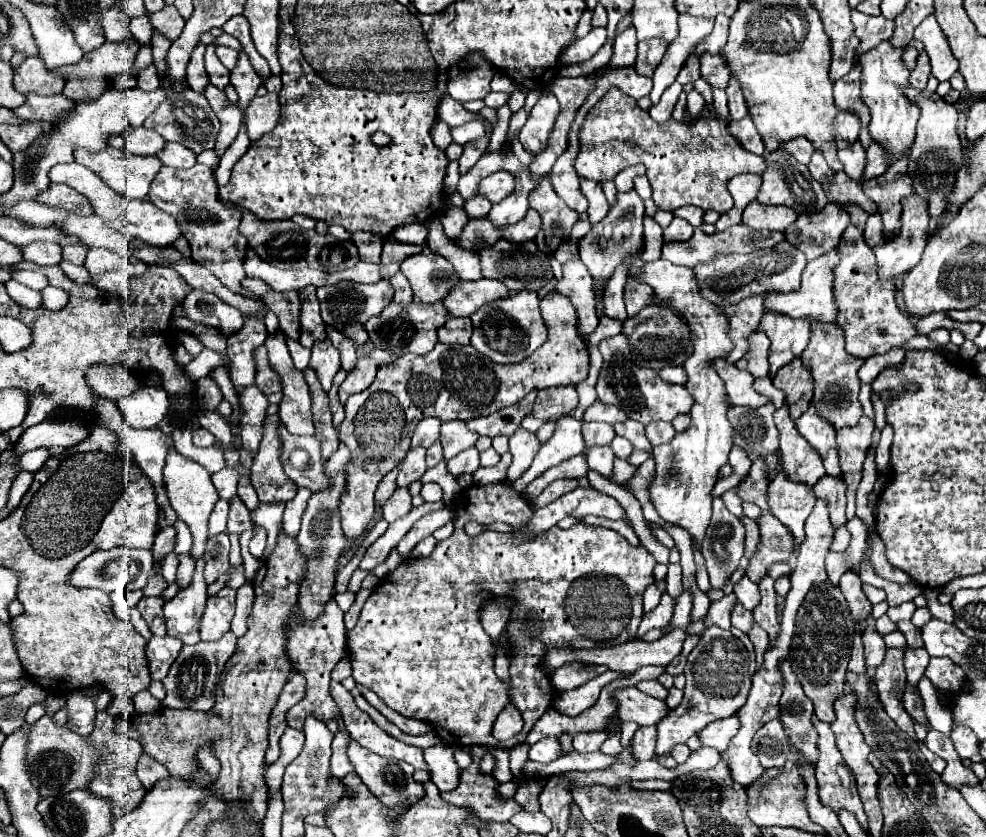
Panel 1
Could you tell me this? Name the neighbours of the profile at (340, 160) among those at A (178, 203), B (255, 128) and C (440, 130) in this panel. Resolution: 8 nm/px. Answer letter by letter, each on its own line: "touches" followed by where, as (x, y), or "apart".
A: touches (227, 203)
B: touches (273, 127)
C: touches (433, 141)

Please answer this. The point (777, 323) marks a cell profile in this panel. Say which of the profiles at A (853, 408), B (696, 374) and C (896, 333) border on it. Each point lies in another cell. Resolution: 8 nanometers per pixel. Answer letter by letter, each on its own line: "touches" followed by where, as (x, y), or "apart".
A: touches (808, 338)
B: apart
C: apart

